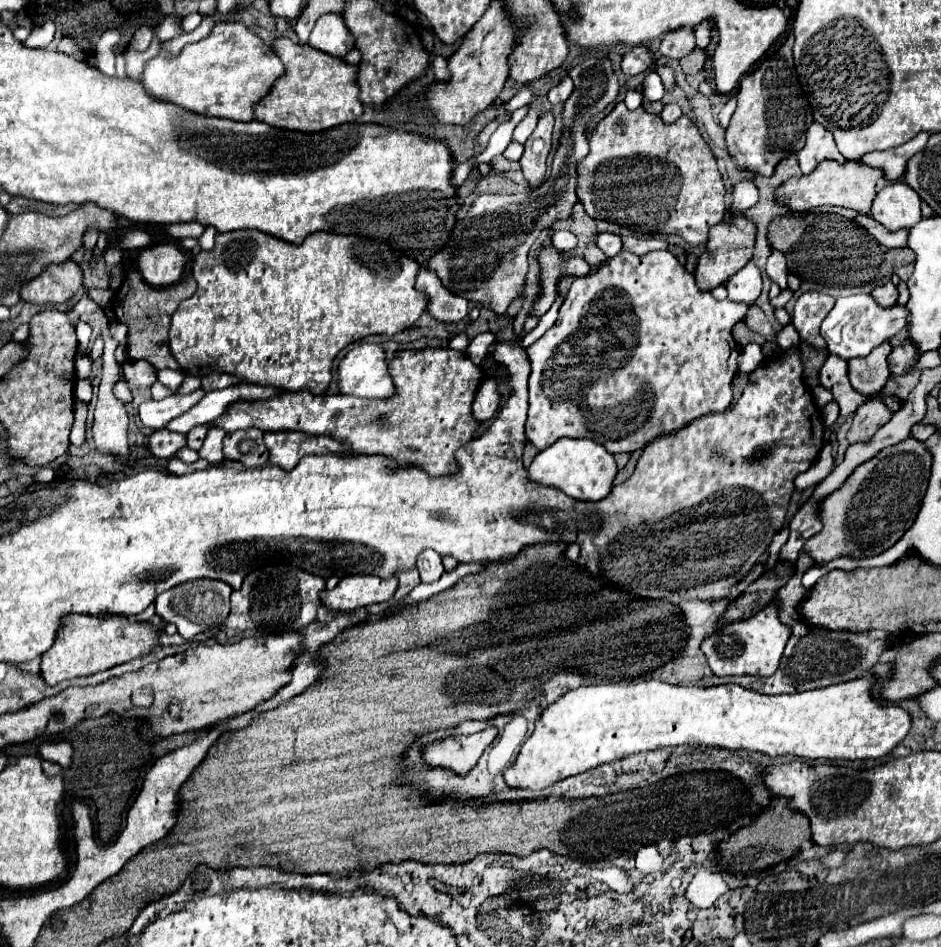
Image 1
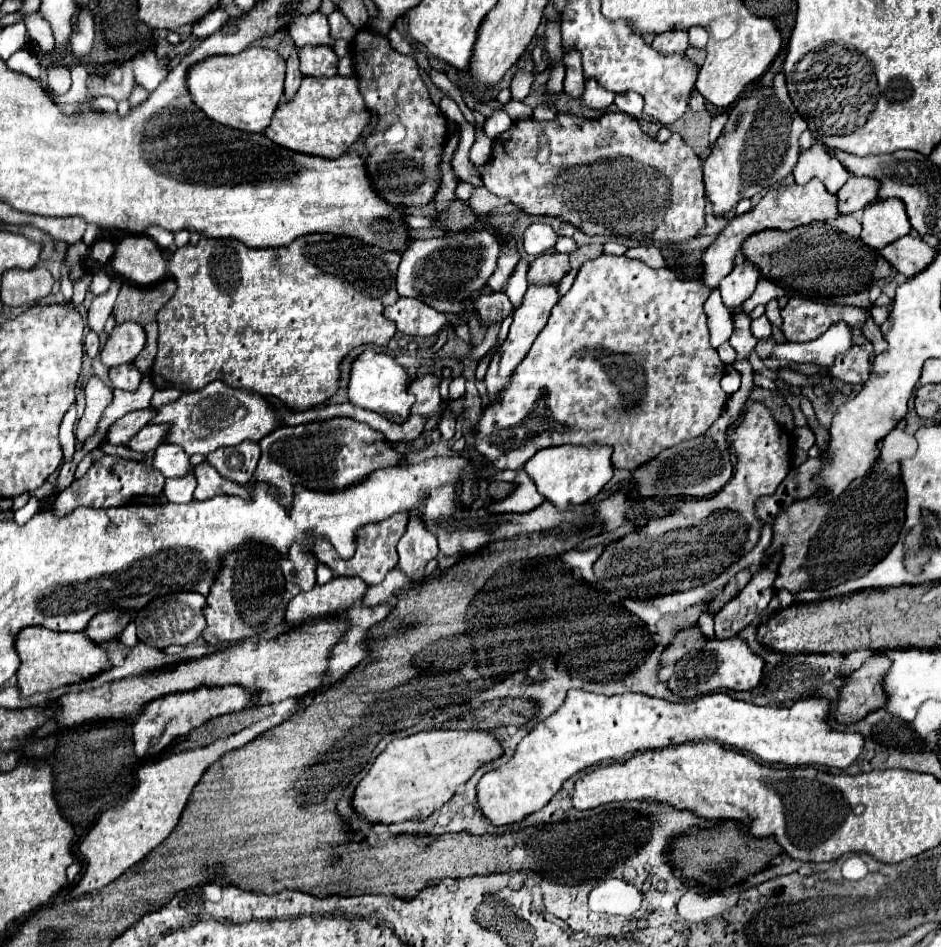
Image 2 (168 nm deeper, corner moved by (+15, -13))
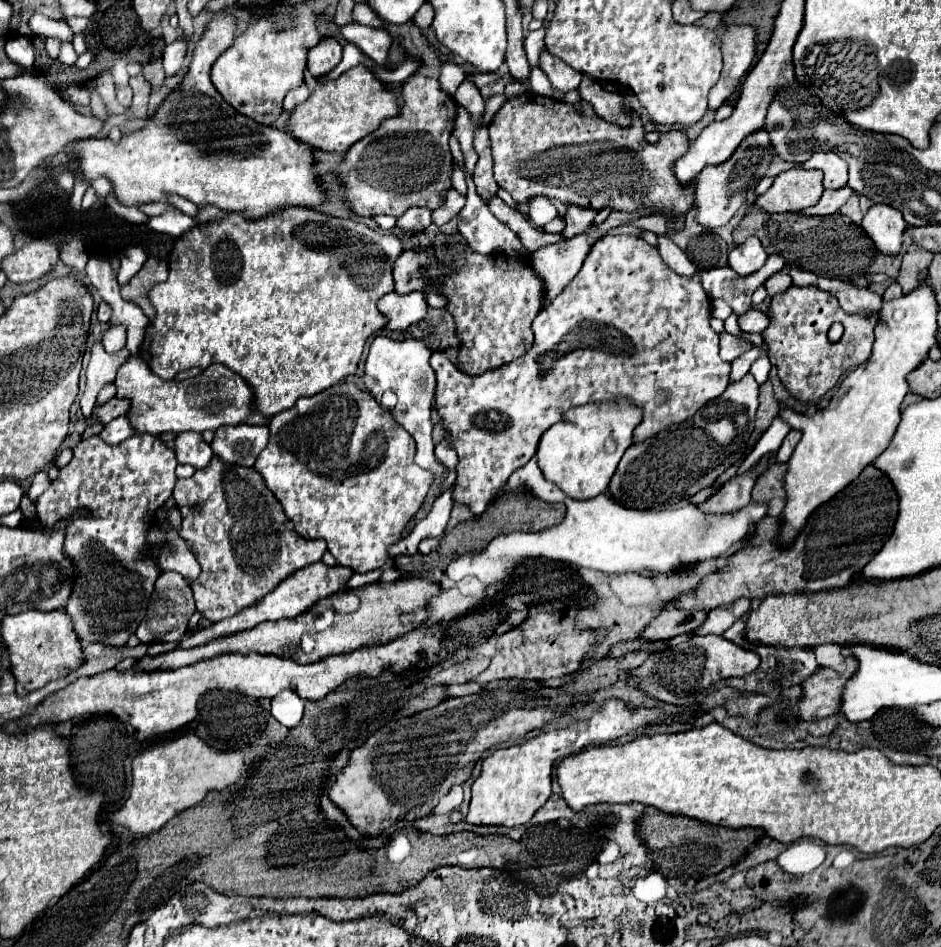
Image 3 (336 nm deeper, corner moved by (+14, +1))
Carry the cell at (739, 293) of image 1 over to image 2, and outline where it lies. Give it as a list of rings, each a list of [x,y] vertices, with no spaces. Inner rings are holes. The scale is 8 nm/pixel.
[[[743,262],[735,266],[719,284],[721,298],[725,306],[741,306],[755,290],[755,284],[759,280],[759,270],[751,262]]]

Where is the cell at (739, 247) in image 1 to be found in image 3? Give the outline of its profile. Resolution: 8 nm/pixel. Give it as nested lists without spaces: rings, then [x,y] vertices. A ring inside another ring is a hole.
[[[792,168],[780,172],[768,192],[760,196],[754,206],[762,208],[770,214],[780,212],[800,212],[802,208],[814,206],[824,192],[822,172],[820,170],[804,170]]]

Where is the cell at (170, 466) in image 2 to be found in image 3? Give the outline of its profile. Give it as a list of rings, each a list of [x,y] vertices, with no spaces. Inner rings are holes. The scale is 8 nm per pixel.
[[[194,432],[176,434],[174,452],[176,452],[178,464],[190,464],[194,468],[204,468],[212,458],[210,446],[202,440],[200,434],[194,434]]]

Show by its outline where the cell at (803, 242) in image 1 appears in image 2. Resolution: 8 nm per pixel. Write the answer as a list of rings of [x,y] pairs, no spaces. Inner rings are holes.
[[[827,222],[801,226],[791,232],[761,230],[743,242],[741,252],[761,270],[761,274],[765,274],[767,280],[775,282],[777,286],[785,286],[803,294],[815,294],[821,298],[859,294],[869,290],[877,280],[891,274],[891,266],[881,254],[865,246],[859,238],[849,236]],[[835,244],[841,244],[841,252],[831,248]]]

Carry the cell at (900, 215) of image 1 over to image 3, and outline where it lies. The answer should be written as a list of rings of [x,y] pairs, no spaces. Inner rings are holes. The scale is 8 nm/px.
[[[874,204],[862,220],[862,228],[884,254],[898,254],[906,230],[902,212],[890,204]]]

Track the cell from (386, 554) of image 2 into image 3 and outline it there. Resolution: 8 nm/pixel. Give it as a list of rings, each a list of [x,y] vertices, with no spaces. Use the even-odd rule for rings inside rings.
[[[340,382],[328,390],[324,390],[322,394],[316,394],[316,396],[310,396],[310,398],[300,398],[290,410],[284,410],[280,414],[276,414],[270,424],[270,442],[268,446],[260,452],[260,456],[256,458],[256,464],[254,468],[262,474],[266,486],[274,492],[274,496],[278,498],[278,502],[284,506],[284,512],[286,516],[294,522],[294,530],[304,536],[304,538],[310,538],[310,540],[316,540],[316,538],[322,538],[326,540],[328,544],[328,550],[332,552],[332,556],[336,558],[336,562],[340,566],[350,566],[354,568],[356,572],[370,572],[370,570],[376,570],[376,568],[382,568],[390,562],[390,556],[388,556],[388,548],[392,544],[396,544],[400,540],[400,534],[402,530],[408,526],[410,518],[418,512],[426,492],[430,490],[430,484],[432,484],[432,476],[430,472],[418,468],[414,464],[414,452],[416,452],[416,444],[414,444],[414,438],[394,420],[390,418],[390,410],[382,408],[376,398],[366,392],[366,390],[360,390],[356,388],[356,384],[352,382]]]

